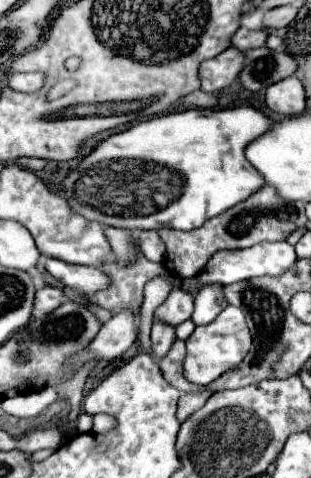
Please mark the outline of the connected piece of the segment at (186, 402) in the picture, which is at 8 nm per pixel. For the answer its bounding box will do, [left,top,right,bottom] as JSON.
[177,391,211,423]

